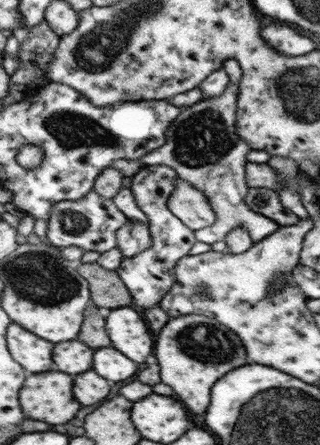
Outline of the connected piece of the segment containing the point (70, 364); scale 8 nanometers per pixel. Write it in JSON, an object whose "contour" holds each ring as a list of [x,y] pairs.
{"contour":[[[59,342],[53,350],[53,362],[59,372],[65,374],[81,374],[91,370],[93,366],[93,350],[83,342]]]}

